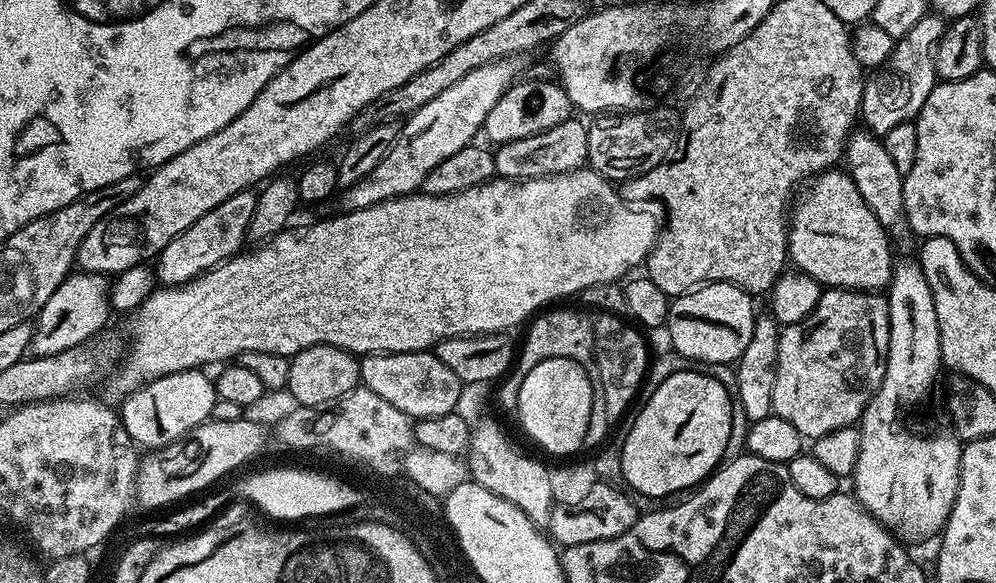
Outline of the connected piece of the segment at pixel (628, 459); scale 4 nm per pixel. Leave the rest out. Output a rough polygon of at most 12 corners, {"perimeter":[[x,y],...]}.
{"perimeter":[[672,372],[635,413],[623,483],[703,484],[732,440],[729,385]]}

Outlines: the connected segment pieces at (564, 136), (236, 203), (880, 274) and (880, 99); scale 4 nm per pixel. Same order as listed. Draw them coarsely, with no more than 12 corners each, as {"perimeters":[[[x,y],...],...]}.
{"perimeters":[[[588,124],[499,145],[496,176],[533,180],[588,164]],[[257,193],[234,194],[156,257],[179,286],[237,255]],[[847,171],[795,201],[788,254],[828,288],[887,289],[885,225]],[[939,14],[893,43],[865,79],[859,119],[883,134],[915,121],[938,83]]]}

